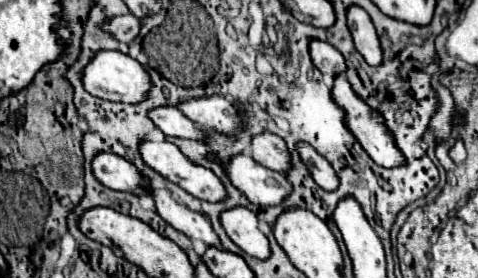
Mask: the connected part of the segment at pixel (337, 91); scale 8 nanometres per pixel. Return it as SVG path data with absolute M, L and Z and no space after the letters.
M338 75L338 79L334 79L334 85L332 85L332 99L338 103L338 107L342 107L344 111L344 123L348 127L348 131L358 139L358 143L362 145L362 149L382 167L396 167L400 163L404 163L404 157L400 153L400 149L394 145L394 139L392 135L386 131L384 127L384 121L382 117L376 113L372 115L372 109L352 91L350 83L346 81L344 75Z

